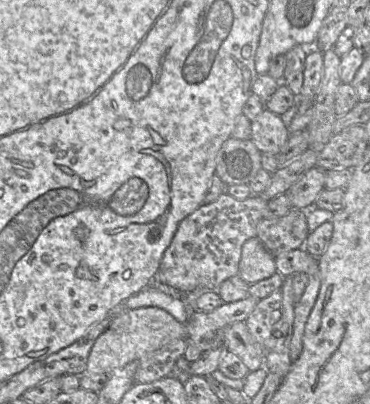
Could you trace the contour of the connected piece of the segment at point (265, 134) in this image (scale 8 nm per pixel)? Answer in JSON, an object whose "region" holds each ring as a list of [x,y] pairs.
{"region":[[[266,108],[252,120],[251,128],[251,140],[261,153],[277,155],[290,137],[281,117]]]}

